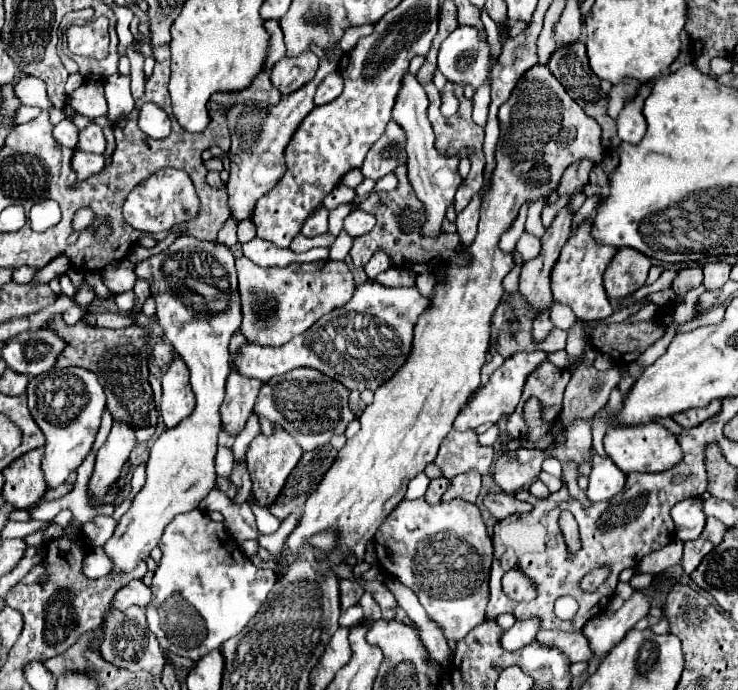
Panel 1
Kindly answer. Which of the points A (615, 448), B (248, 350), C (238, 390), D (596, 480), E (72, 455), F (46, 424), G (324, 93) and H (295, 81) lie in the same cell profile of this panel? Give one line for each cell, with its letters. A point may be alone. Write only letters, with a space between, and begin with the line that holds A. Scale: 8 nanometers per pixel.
A
B
C
D
E F
G
H

